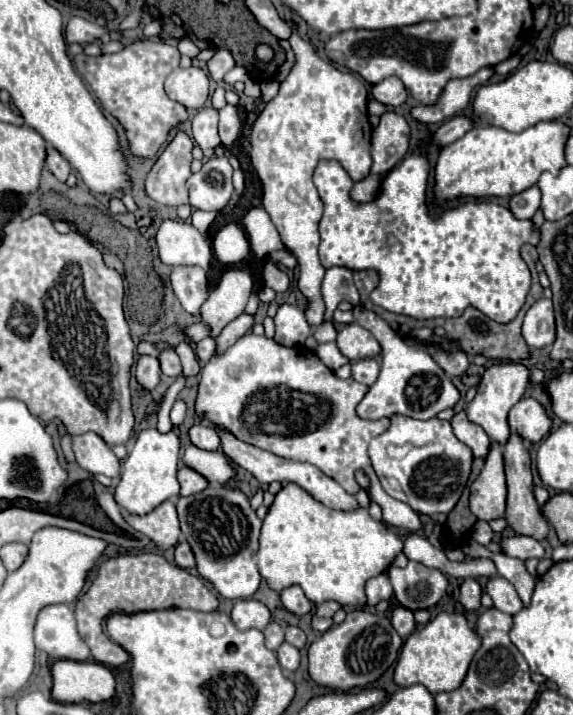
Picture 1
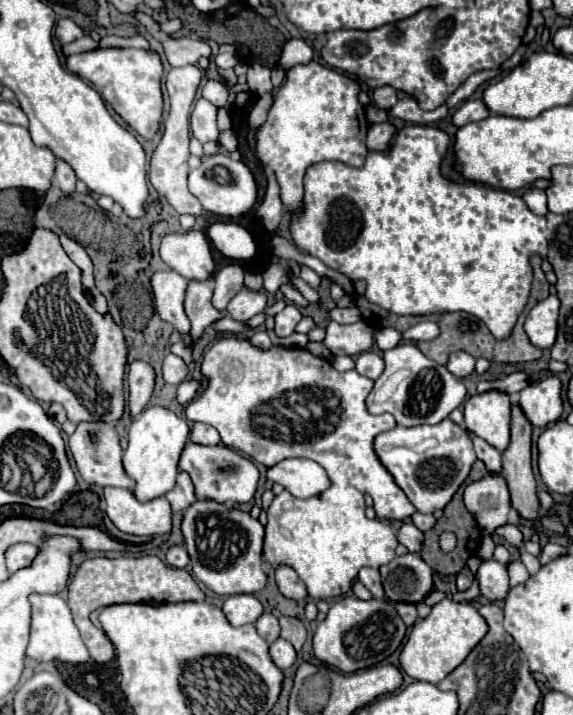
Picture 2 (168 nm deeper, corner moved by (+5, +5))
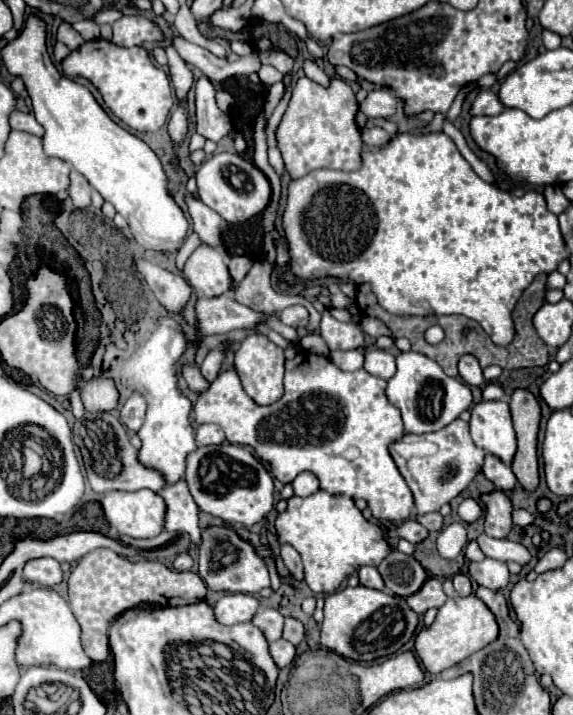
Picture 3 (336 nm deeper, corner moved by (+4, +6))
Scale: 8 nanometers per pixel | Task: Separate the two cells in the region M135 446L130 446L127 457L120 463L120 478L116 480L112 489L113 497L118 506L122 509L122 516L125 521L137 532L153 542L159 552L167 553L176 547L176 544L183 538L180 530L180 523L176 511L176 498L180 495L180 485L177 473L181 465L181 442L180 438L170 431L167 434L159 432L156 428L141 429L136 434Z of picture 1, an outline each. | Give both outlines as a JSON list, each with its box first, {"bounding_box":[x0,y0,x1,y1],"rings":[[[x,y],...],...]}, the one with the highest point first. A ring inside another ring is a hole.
[{"bounding_box":[112,428,181,516],"rings":[[[156,428],[141,429],[136,434],[135,446],[130,446],[127,457],[120,463],[120,478],[112,489],[115,502],[124,512],[136,516],[149,514],[159,504],[169,499],[176,500],[180,495],[177,473],[181,465],[180,438],[170,431],[167,434]]]},{"bounding_box":[122,499,183,553],"rings":[[[169,499],[144,516],[124,511],[122,516],[137,534],[153,542],[159,552],[167,553],[167,548],[173,550],[183,538],[175,504],[175,500]]]}]

